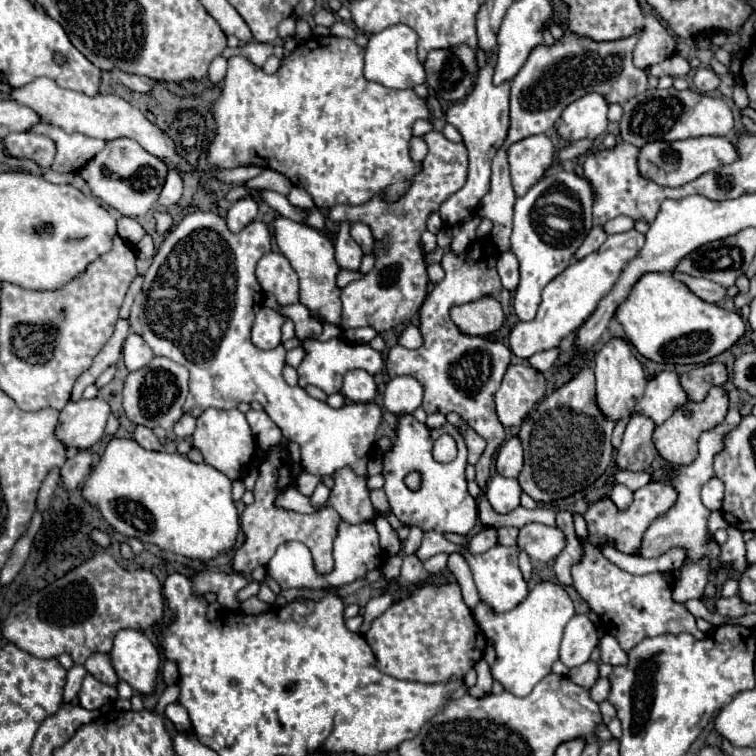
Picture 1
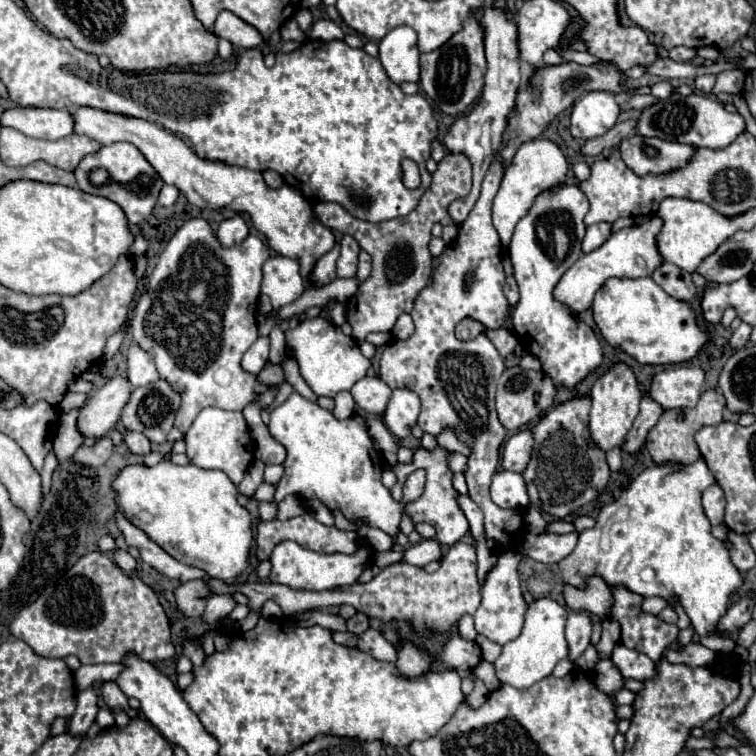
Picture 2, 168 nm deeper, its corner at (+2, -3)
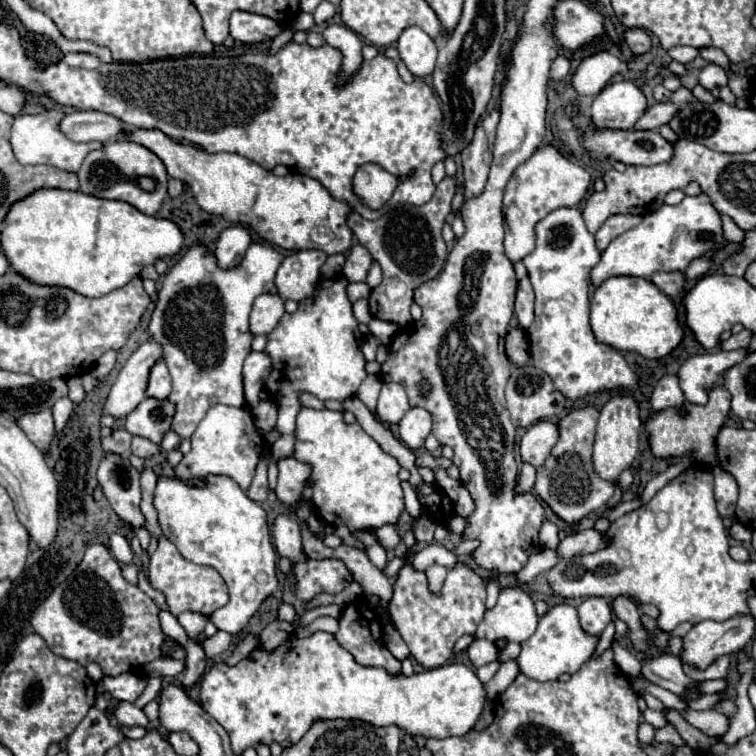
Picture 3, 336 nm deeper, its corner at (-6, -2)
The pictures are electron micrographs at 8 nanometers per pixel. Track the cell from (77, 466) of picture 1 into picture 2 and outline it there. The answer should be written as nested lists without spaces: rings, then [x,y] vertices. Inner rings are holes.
[[[105,435],[101,439],[95,441],[95,445],[83,445],[77,449],[73,461],[75,463],[81,463],[81,465],[91,465],[91,467],[99,467],[103,465],[109,457],[111,457],[111,451],[113,451],[113,441]]]

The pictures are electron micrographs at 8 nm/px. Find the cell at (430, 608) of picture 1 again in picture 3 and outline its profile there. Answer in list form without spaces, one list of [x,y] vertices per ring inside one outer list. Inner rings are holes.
[[[475,640],[469,648],[467,648],[467,656],[471,660],[471,664],[475,668],[489,664],[493,660],[497,660],[497,646],[489,640]]]

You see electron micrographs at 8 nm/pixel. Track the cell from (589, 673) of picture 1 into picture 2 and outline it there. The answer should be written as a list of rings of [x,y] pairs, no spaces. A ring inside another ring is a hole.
[[[601,659],[595,665],[595,685],[605,693],[619,693],[625,687],[625,677],[611,659]]]

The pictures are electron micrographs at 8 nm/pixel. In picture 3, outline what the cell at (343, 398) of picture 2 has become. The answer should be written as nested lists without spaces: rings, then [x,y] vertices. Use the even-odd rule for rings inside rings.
[[[367,376],[367,378],[363,380],[363,384],[359,386],[357,398],[359,398],[371,412],[375,410],[375,404],[377,404],[377,396],[379,396],[381,384],[383,384],[381,376]]]

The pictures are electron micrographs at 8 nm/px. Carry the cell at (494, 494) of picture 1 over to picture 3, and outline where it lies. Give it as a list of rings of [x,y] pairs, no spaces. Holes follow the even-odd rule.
[[[523,464],[521,472],[519,472],[519,478],[517,478],[515,492],[517,494],[527,494],[527,492],[533,490],[533,484],[535,484],[535,468],[531,464]]]

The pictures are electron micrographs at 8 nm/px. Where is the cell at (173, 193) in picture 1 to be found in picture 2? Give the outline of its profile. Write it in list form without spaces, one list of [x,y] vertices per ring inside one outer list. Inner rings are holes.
[[[163,185],[161,193],[159,193],[159,205],[163,207],[171,207],[179,197],[179,189],[173,185]]]

